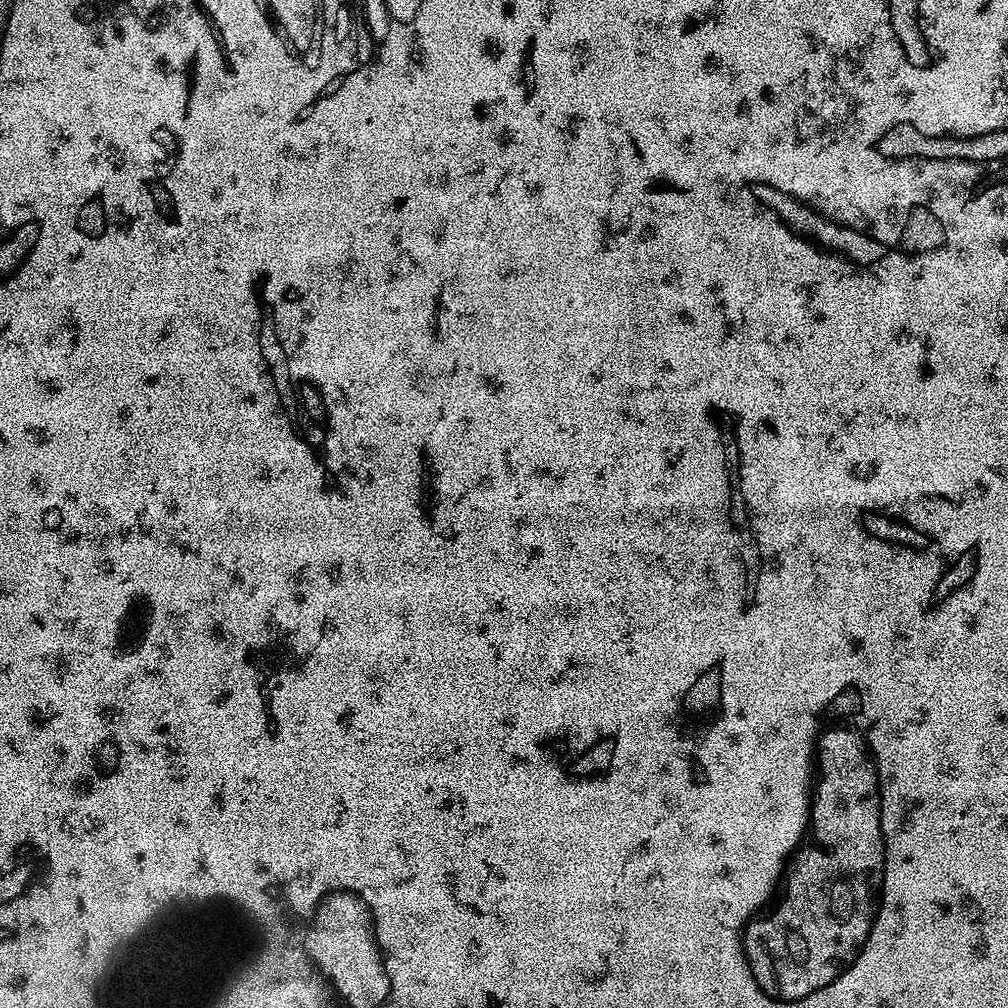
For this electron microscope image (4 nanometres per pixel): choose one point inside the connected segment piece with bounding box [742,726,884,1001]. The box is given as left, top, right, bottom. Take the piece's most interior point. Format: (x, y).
(814, 932)

